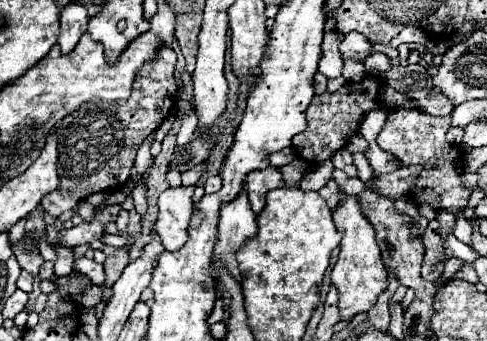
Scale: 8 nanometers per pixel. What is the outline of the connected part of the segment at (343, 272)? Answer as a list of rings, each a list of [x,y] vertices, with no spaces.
[[[341,194],[341,206],[333,212],[333,222],[335,228],[343,234],[341,240],[341,252],[339,260],[331,272],[331,284],[339,292],[339,316],[343,322],[351,320],[353,316],[361,312],[369,312],[369,308],[377,302],[379,294],[387,290],[387,272],[385,266],[381,264],[381,254],[375,244],[375,232],[369,220],[361,214],[361,208],[357,204],[355,196],[343,196]]]

